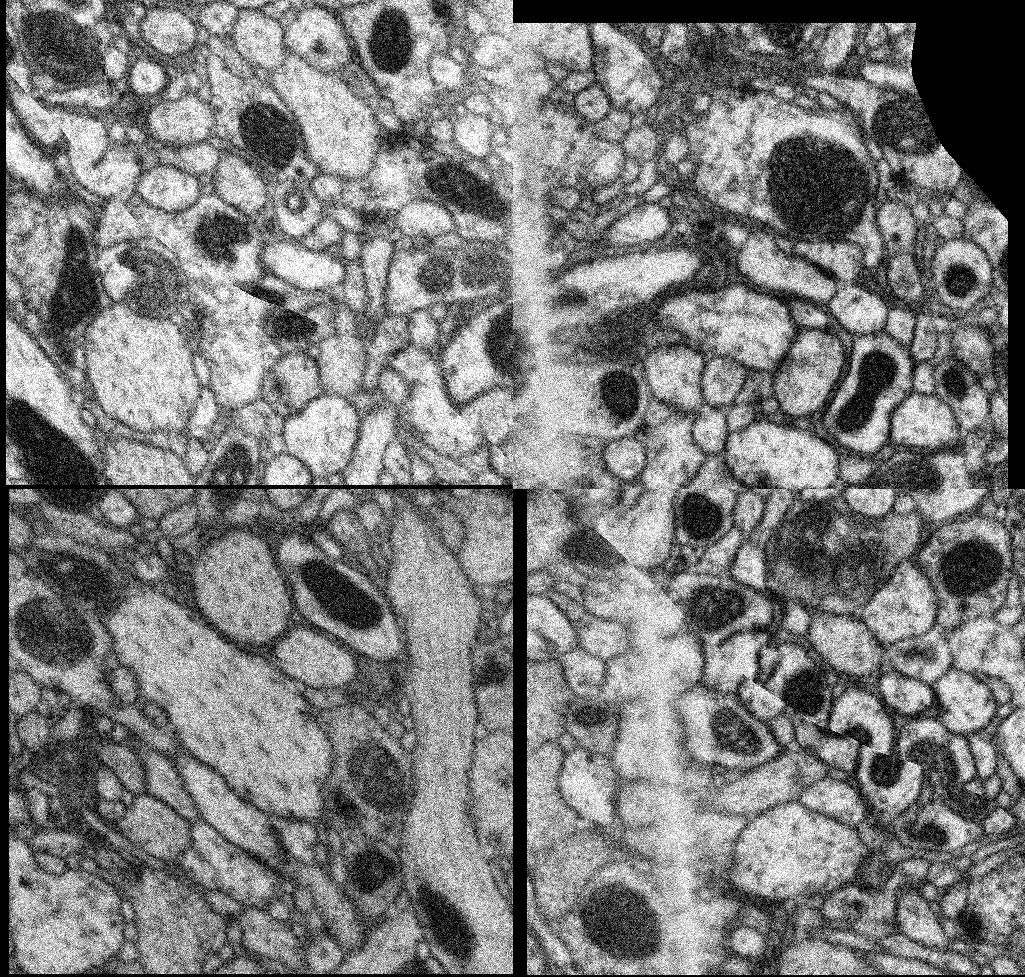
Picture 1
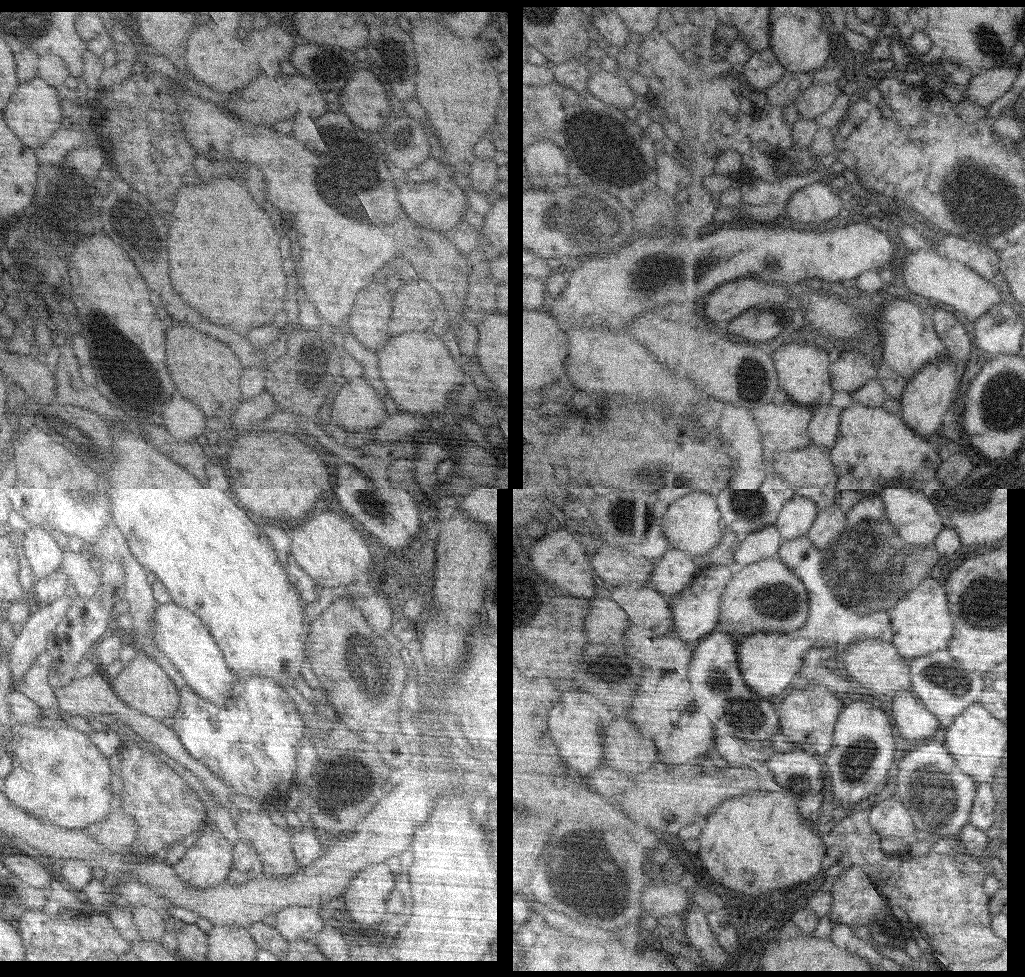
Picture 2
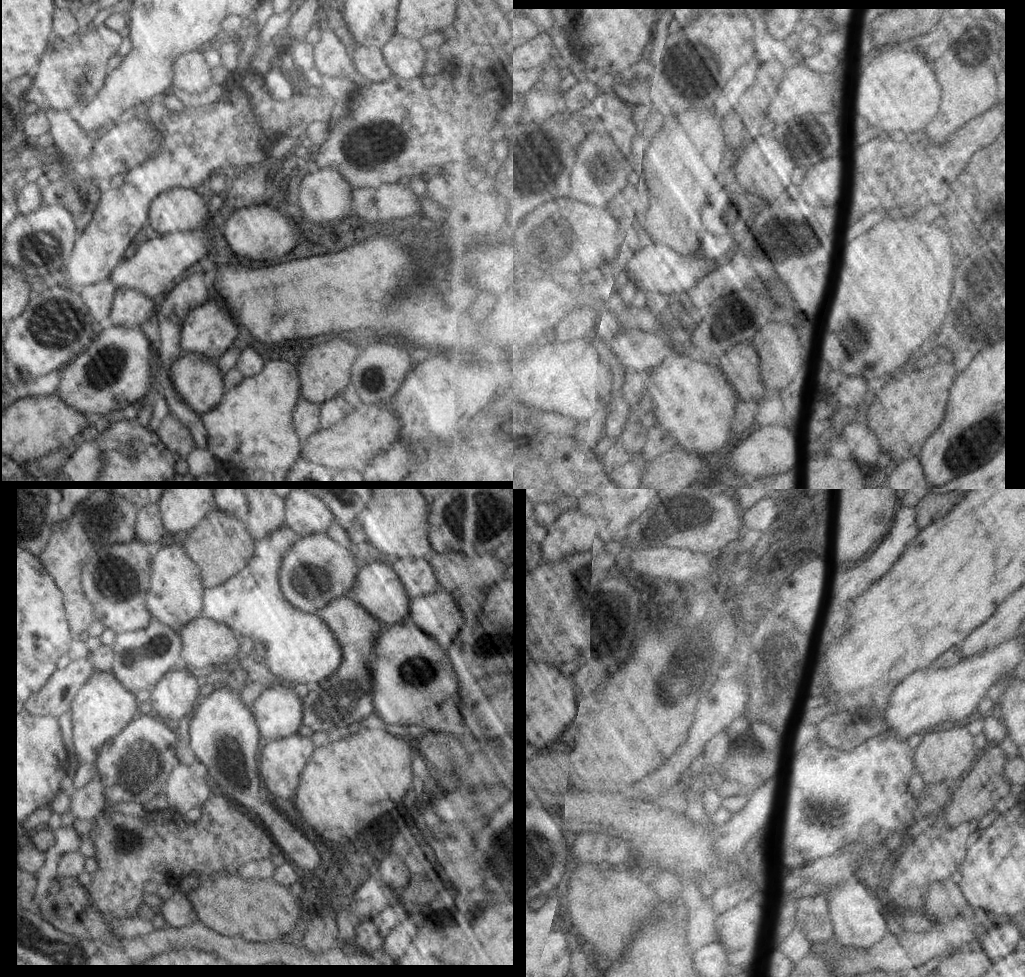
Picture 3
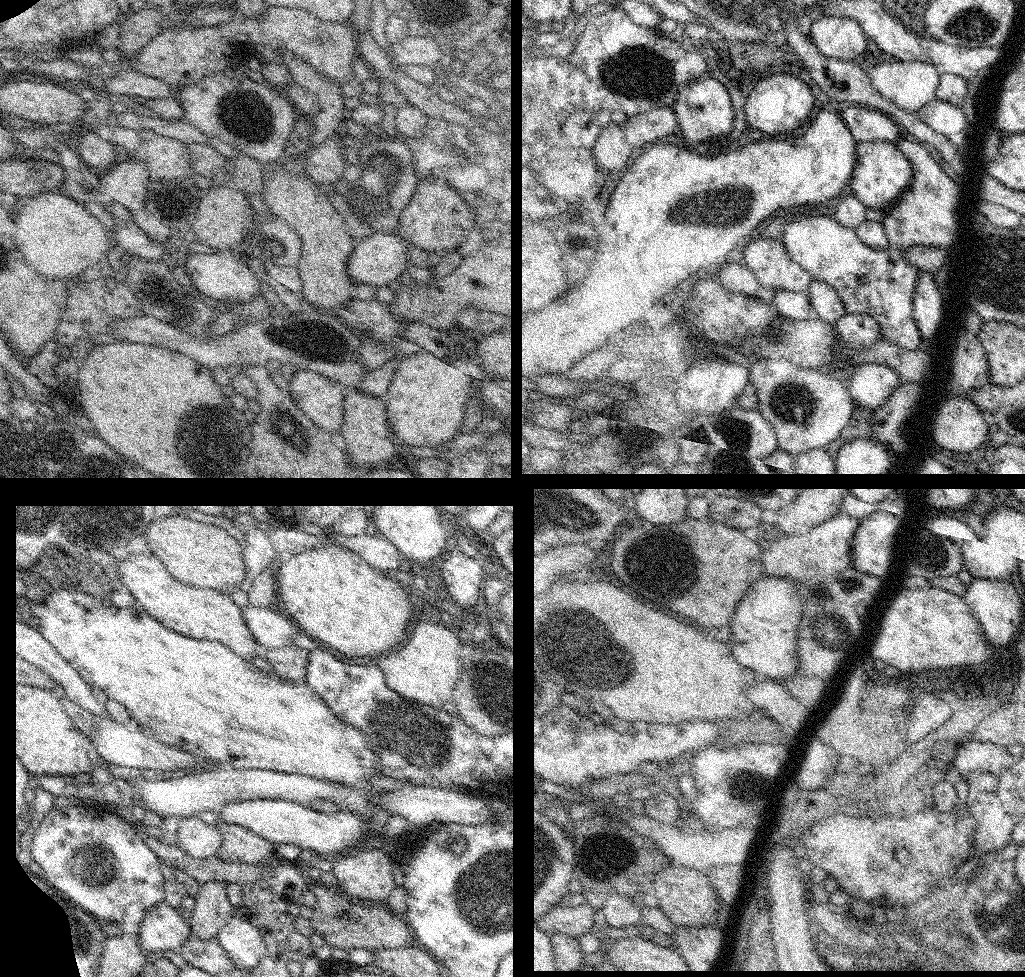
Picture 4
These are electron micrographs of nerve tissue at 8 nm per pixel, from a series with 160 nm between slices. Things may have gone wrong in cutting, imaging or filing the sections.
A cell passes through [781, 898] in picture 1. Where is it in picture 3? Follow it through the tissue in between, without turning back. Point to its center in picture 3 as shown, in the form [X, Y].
[345, 785]

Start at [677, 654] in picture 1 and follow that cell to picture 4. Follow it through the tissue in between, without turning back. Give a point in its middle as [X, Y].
[866, 464]

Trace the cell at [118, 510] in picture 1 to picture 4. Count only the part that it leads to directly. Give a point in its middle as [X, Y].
[269, 630]

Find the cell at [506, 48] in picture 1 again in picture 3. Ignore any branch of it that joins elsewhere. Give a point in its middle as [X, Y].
[518, 29]

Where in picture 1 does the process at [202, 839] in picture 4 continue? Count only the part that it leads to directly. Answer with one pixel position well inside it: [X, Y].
[20, 694]

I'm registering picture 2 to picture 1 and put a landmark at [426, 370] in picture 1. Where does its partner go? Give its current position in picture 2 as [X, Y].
[531, 313]

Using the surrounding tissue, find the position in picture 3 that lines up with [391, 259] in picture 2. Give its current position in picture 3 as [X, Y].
[754, 296]

